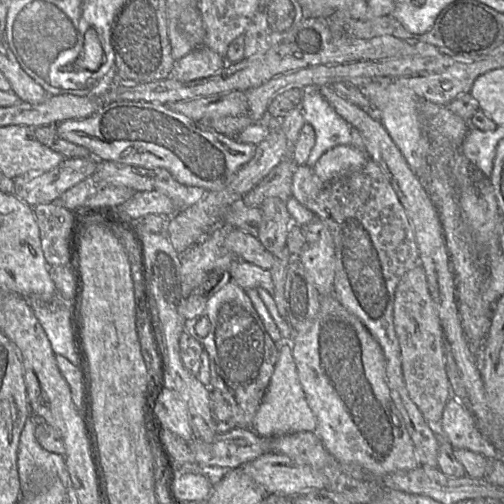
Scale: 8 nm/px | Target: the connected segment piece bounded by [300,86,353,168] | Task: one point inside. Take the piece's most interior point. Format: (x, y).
(331, 130)

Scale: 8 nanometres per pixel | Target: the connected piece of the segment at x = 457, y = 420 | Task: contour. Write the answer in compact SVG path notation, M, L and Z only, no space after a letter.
M455 396L450 397L445 405L441 427L454 449L471 450L489 460L500 456L498 450L480 431L470 411Z

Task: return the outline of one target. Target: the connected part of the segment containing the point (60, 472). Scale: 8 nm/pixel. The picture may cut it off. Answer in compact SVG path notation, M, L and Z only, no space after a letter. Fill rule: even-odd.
M29 416L20 435L17 449L17 466L21 485L21 495L27 490L27 484L35 471L54 474L65 488L72 487L72 480L64 457L41 447L35 438L35 427L38 419Z

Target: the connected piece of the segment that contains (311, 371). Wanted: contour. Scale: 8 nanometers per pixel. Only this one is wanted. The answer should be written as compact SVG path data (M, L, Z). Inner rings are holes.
M334 292L320 296L316 317L306 329L294 331L291 345L298 378L317 420L315 432L341 465L356 465L375 478L380 478L396 471L415 469L421 464L404 420L391 398L386 381L386 360L381 346L359 318L337 300Z

